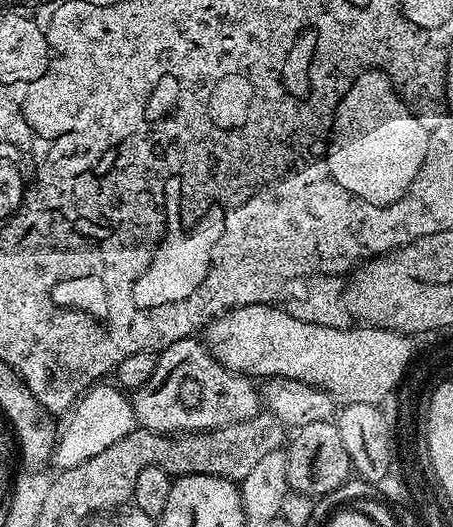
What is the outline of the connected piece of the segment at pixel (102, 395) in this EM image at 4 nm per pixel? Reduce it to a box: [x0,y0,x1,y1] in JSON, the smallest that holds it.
[51,385,138,471]

